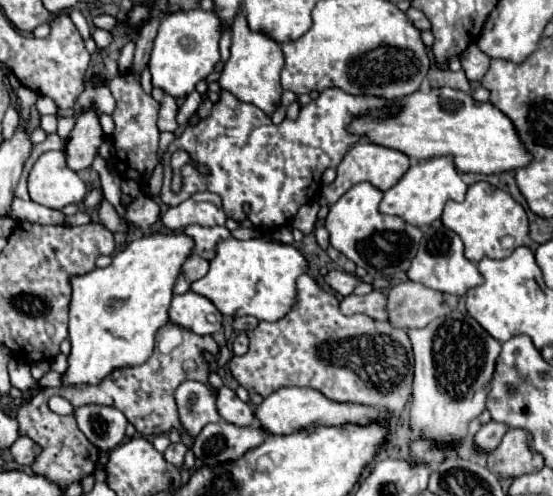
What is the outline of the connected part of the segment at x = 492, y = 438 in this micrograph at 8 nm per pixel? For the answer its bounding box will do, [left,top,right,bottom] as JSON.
[473,421,509,453]

